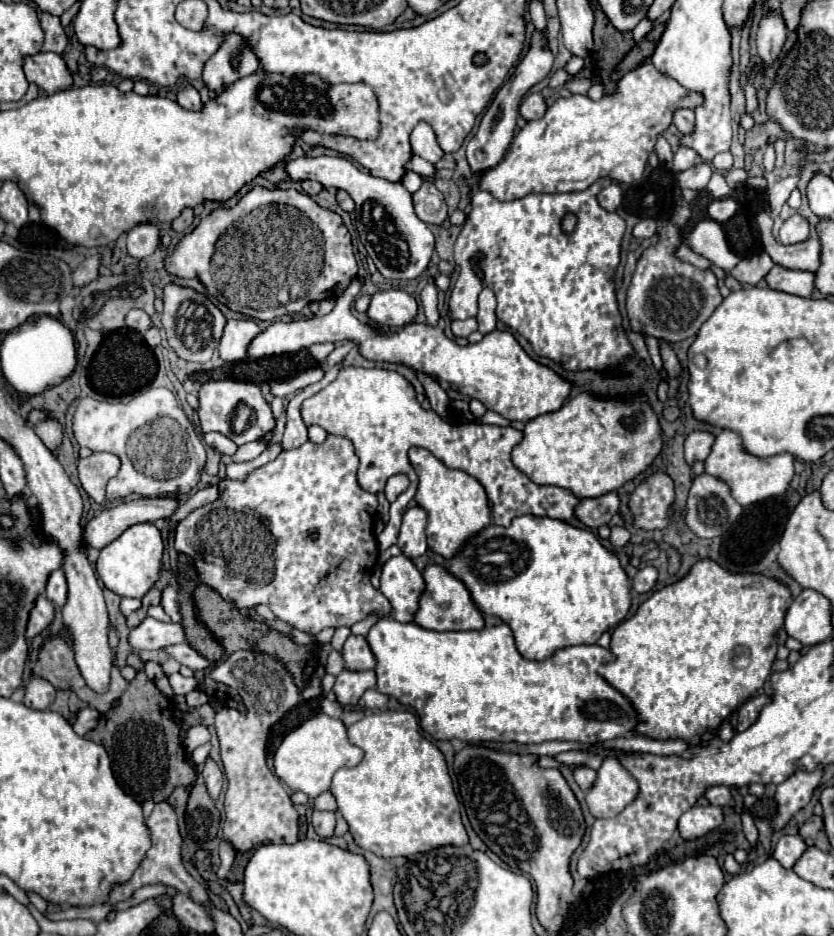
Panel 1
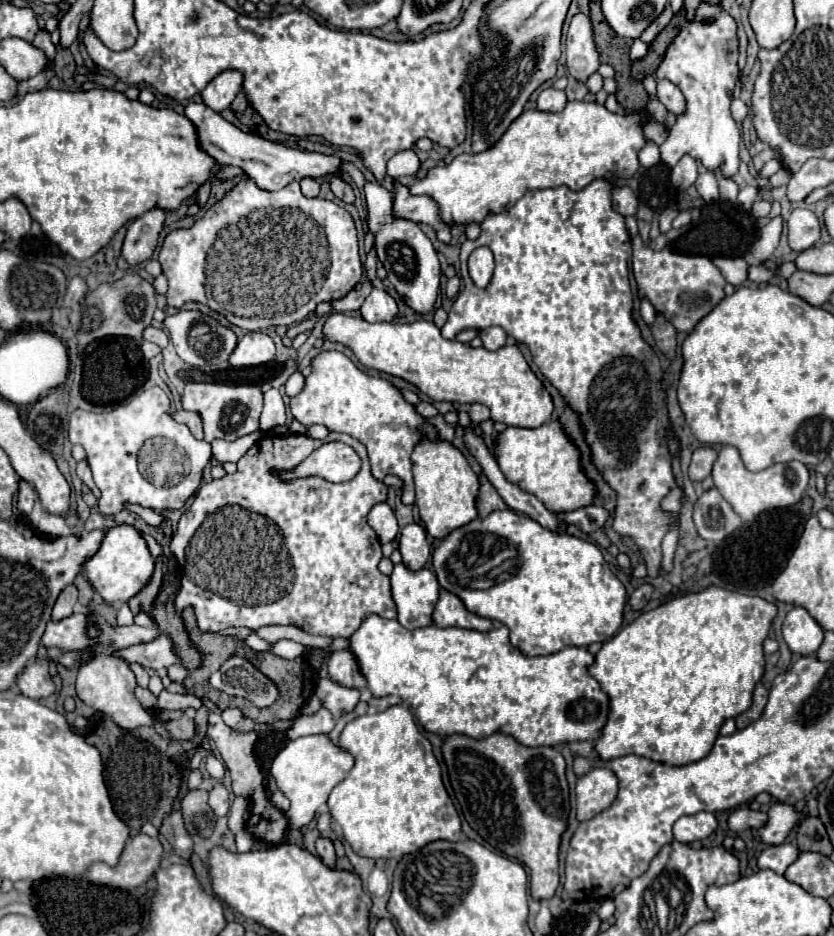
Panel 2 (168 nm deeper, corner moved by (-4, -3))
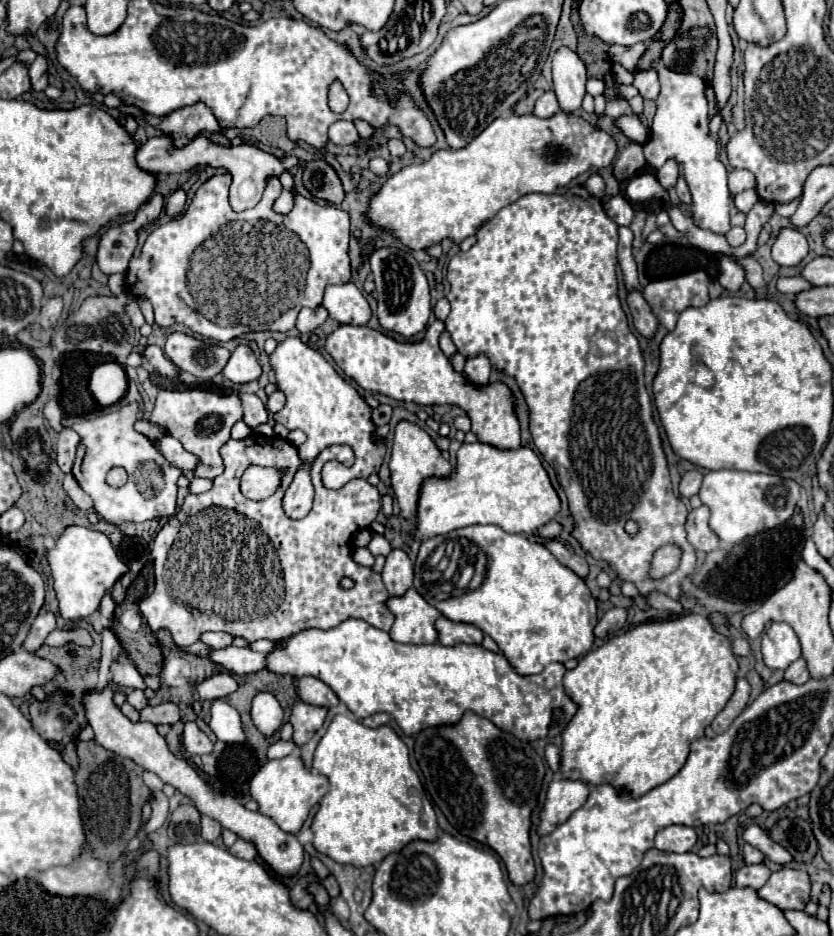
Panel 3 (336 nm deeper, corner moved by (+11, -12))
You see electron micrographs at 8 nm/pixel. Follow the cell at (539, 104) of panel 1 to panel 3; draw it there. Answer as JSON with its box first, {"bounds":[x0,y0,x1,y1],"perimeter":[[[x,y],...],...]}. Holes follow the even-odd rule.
{"bounds":[532,91,560,117],"perimeter":[[[546,91],[542,97],[538,97],[532,113],[536,117],[552,117],[558,111],[560,111],[560,107],[558,107],[558,99],[556,99],[554,91]]]}

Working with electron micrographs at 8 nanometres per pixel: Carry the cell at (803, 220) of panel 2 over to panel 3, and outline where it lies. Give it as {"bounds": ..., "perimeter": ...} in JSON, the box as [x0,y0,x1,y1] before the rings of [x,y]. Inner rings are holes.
{"bounds":[772,227,808,265],"perimeter":[[[782,227],[774,245],[772,259],[778,265],[798,265],[808,255],[808,241],[796,227]]]}

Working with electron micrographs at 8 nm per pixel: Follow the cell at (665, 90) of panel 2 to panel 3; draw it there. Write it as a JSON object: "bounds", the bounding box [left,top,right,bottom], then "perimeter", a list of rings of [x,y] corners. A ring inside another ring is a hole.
{"bounds":[634,69,660,101],"perimeter":[[[646,69],[646,71],[634,73],[634,87],[640,91],[642,99],[656,101],[658,93],[660,93],[660,83],[658,83],[656,71],[654,69]]]}

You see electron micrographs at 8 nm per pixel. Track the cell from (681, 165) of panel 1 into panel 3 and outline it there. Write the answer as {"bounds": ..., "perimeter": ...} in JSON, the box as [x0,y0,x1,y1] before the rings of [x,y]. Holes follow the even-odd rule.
{"bounds":[658,161,678,189],"perimeter":[[[668,161],[660,171],[658,171],[658,181],[664,189],[670,189],[676,185],[678,179],[678,165],[674,161]]]}

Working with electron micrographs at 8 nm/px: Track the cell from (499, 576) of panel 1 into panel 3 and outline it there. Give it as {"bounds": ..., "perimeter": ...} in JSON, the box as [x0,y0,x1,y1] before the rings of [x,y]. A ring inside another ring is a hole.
{"bounds":[414,525,598,675],"perimeter":[[[470,525],[464,529],[456,529],[452,533],[446,533],[444,537],[430,537],[420,545],[418,551],[418,559],[414,565],[414,587],[416,591],[434,607],[438,609],[444,617],[448,617],[450,621],[462,621],[462,623],[472,623],[478,629],[482,629],[486,635],[490,635],[496,645],[500,647],[500,651],[508,657],[508,661],[512,661],[512,665],[516,665],[518,673],[524,675],[532,675],[532,673],[540,673],[540,669],[544,669],[550,661],[568,661],[568,659],[578,659],[584,657],[594,643],[594,627],[598,623],[598,601],[592,597],[586,581],[576,575],[570,567],[564,567],[562,563],[556,561],[556,557],[542,545],[530,543],[524,535],[516,535],[516,533],[506,533],[504,529],[500,529],[498,525]]]}

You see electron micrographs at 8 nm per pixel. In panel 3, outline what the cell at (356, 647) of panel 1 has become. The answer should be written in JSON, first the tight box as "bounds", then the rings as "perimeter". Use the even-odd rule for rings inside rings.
{"bounds":[298,677,340,707],"perimeter":[[[302,677],[298,683],[298,691],[300,691],[300,699],[308,701],[312,705],[322,705],[322,707],[334,707],[340,703],[338,695],[318,677]]]}

